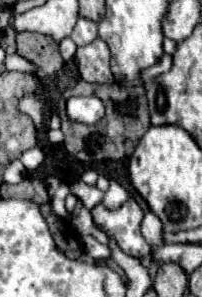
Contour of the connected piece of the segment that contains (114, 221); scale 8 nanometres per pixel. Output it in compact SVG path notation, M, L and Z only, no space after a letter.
M129 197L119 209L107 209L103 203L97 203L91 213L95 225L111 235L123 253L129 253L131 257L147 257L151 253L151 245L141 233L145 211L133 197Z

